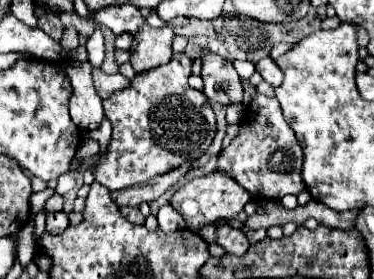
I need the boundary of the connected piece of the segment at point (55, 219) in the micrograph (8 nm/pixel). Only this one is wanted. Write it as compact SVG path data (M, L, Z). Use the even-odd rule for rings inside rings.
M63 211L47 215L47 231L49 233L57 235L57 233L63 233L67 227L69 227L69 219L67 219L67 215Z

